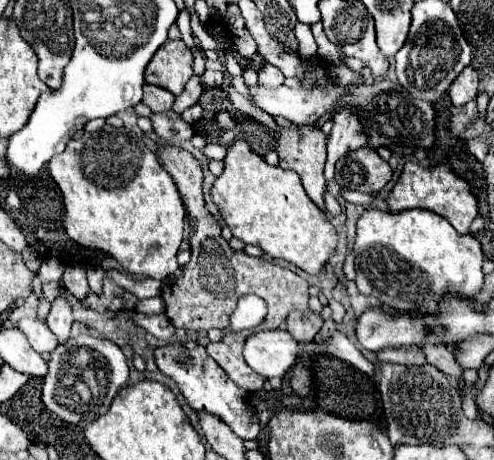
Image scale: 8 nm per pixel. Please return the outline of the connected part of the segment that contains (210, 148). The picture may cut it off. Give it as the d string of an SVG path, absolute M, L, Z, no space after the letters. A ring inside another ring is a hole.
M209 143L209 145L205 145L203 147L203 153L209 157L209 159L215 159L215 161L221 161L223 157L225 157L225 153L227 153L227 147L223 147L223 145L213 145L213 143Z

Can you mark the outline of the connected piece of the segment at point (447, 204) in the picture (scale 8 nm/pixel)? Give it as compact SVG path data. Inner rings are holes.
M405 163L403 173L399 175L395 187L391 189L389 197L387 197L387 205L391 213L399 213L399 211L407 211L407 209L427 209L433 211L441 217L445 217L457 233L469 233L469 225L471 221L477 217L477 199L471 193L471 187L459 179L453 171L449 171L449 167L445 165L437 165L437 167L421 167L415 163Z

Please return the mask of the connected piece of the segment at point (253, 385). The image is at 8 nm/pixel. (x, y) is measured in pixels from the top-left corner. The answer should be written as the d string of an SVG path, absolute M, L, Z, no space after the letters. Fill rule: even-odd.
M227 331L219 343L209 343L207 353L225 369L227 375L245 391L261 391L265 377L257 375L243 359L245 333Z

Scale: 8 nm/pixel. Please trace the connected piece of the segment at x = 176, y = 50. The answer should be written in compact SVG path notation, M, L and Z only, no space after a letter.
M179 39L179 41L167 41L149 61L149 67L145 69L145 81L157 87L163 87L171 91L173 95L179 95L185 87L185 83L193 75L193 55L191 49Z

